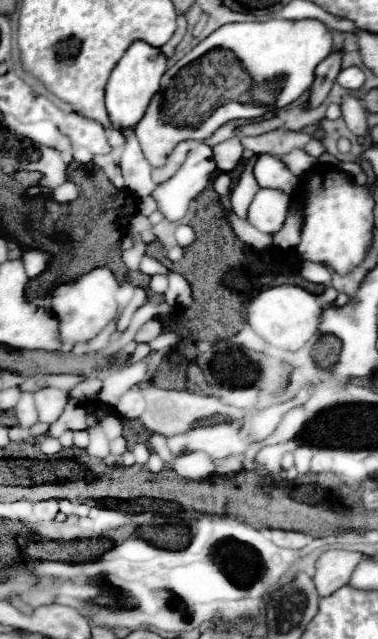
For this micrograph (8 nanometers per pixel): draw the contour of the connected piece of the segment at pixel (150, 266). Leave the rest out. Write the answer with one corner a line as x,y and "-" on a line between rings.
145,256
143,260
141,260
141,268
139,268
141,272
145,272
145,274
149,274
149,276
153,276
153,274
163,274
163,276
167,276
171,270
165,266
165,264
161,264
161,262
157,262
155,258
149,258
149,256

